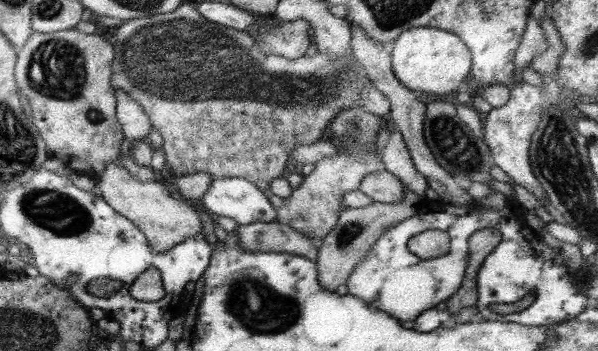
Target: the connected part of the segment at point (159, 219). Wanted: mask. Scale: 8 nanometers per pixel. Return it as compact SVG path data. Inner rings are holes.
M108 162L102 176L96 181L96 185L102 191L104 201L122 214L128 220L134 222L138 229L145 235L152 251L164 252L182 240L196 236L203 231L202 220L196 209L181 200L175 199L170 194L170 189L164 183L154 180L143 182L134 174L130 174L124 166Z

